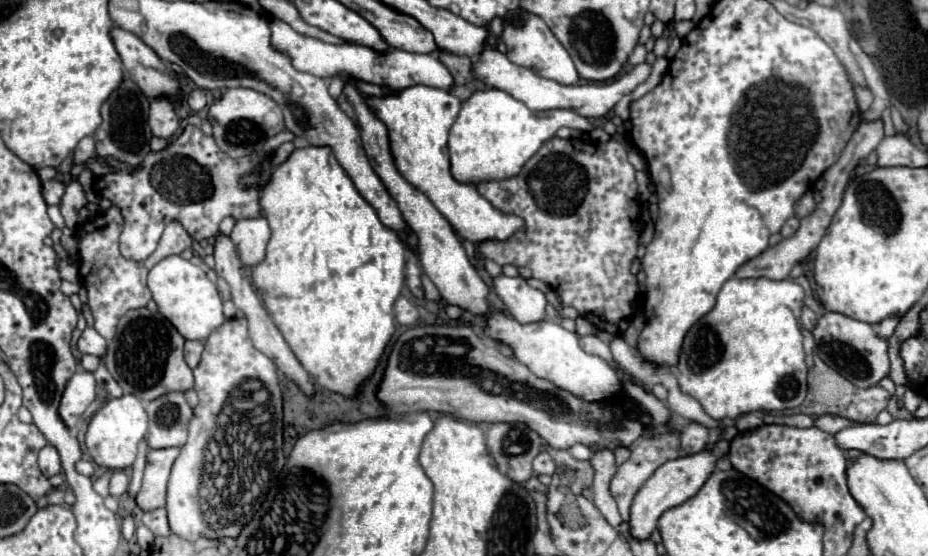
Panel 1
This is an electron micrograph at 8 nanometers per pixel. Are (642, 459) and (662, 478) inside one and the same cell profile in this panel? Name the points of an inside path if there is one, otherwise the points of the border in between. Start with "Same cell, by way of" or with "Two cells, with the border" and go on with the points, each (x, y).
Two cells, with the border (629, 523), (633, 498), (643, 487), (643, 484), (661, 464), (664, 464), (667, 460), (680, 457), (682, 453)

